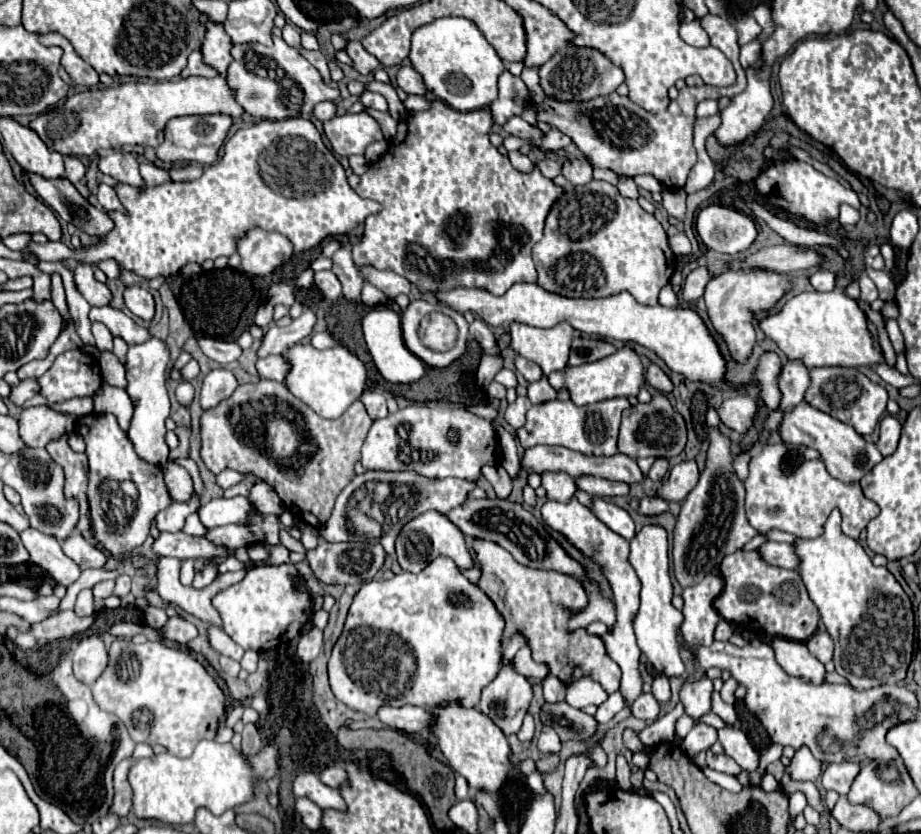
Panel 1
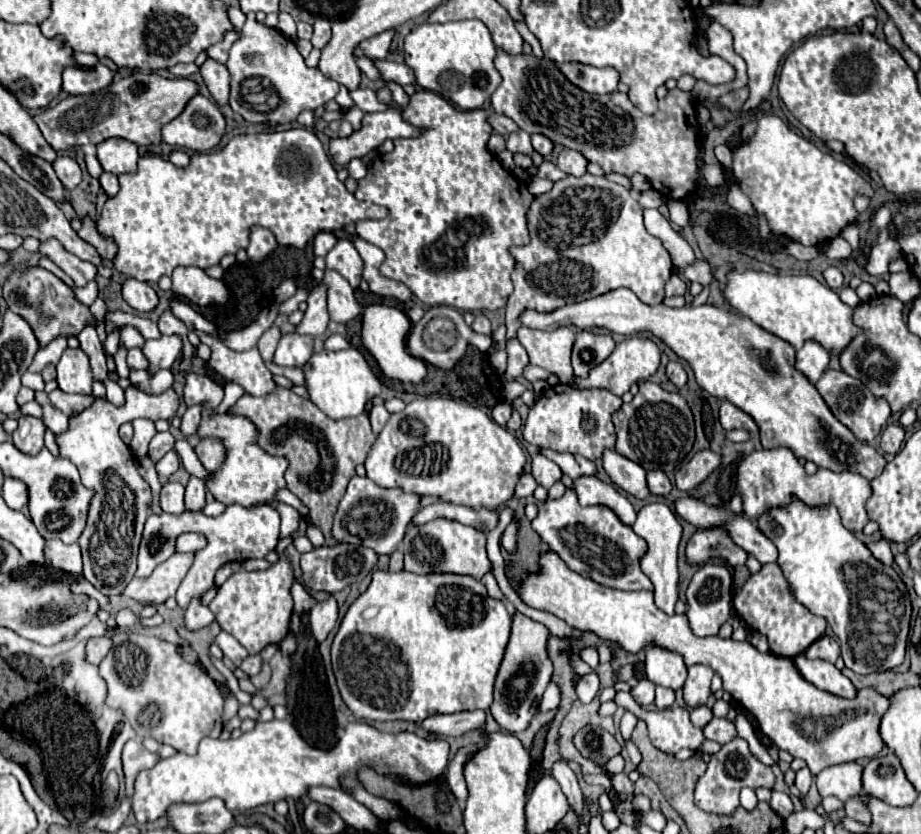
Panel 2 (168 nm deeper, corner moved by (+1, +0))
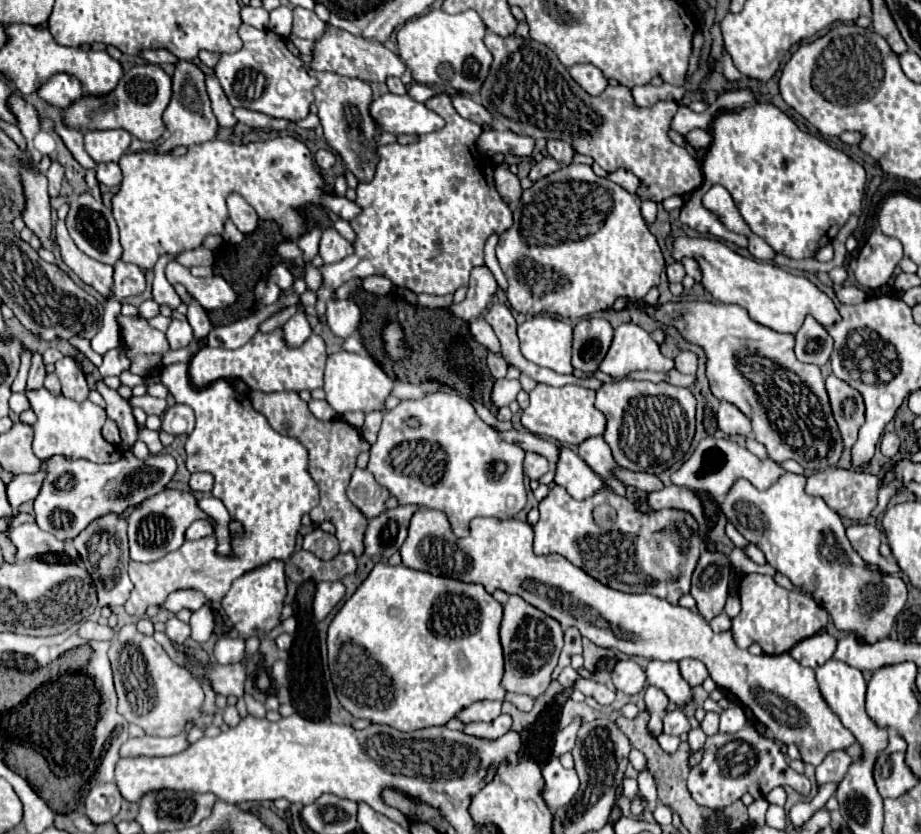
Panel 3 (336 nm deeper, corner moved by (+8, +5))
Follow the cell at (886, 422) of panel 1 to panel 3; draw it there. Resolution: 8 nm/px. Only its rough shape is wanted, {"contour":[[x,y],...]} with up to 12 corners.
{"contour":[[884,432],[880,450],[888,458],[900,450],[896,432]]}

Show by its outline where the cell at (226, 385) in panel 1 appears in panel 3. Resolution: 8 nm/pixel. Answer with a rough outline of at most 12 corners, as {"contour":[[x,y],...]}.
{"contour":[[174,404],[162,416],[166,434],[190,434],[194,412]]}

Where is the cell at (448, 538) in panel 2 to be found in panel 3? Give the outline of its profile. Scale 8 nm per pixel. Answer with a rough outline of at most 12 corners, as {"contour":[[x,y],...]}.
{"contour":[[418,510],[408,568],[516,594],[628,656],[704,662],[818,766],[856,742],[788,652],[754,656],[688,608],[612,590],[532,526]]}

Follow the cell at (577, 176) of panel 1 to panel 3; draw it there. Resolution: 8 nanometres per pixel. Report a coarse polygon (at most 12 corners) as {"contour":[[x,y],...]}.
{"contour":[[548,140],[548,154],[562,166],[572,164],[574,148]]}

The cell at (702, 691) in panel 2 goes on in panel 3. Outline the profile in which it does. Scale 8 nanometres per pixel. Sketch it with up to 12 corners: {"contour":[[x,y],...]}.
{"contour":[[686,658],[680,662],[680,674],[690,688],[708,678],[700,660]]}

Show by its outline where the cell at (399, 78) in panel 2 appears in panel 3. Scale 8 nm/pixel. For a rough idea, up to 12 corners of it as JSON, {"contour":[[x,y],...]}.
{"contour":[[328,24],[310,68],[386,82],[406,70],[384,44]]}

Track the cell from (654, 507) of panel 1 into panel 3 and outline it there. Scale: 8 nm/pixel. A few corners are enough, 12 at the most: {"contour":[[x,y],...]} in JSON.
{"contour":[[602,436],[584,440],[578,454],[604,480],[620,468]]}

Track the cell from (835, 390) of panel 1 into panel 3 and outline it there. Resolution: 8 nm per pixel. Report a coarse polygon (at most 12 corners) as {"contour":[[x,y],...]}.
{"contour":[[830,374],[826,390],[844,448],[864,424],[858,390]]}

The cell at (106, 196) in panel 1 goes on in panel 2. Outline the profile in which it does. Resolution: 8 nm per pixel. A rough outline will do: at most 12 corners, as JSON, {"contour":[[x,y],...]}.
{"contour":[[101,173],[101,187],[109,197],[119,191],[119,181],[113,173]]}

